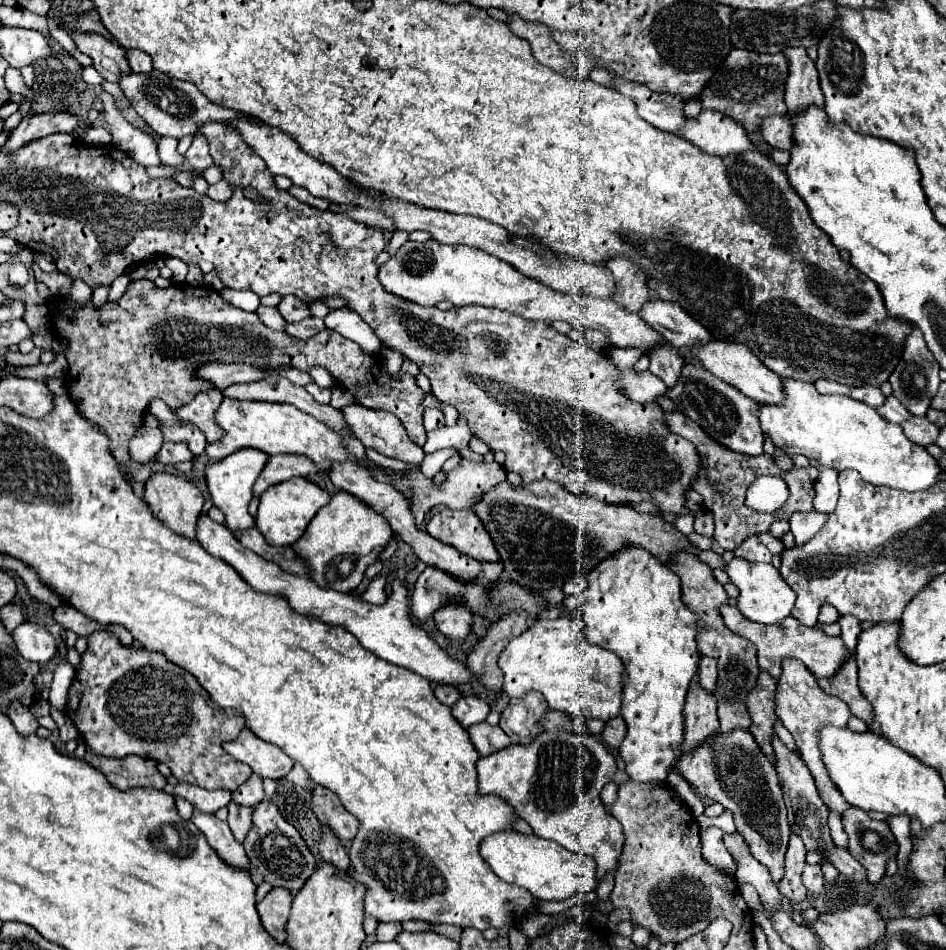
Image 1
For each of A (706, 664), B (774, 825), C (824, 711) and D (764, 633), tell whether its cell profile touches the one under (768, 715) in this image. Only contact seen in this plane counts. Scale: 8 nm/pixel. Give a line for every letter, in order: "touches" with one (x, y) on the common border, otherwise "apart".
A: apart
B: touches (759, 748)
C: touches (775, 701)
D: touches (769, 674)

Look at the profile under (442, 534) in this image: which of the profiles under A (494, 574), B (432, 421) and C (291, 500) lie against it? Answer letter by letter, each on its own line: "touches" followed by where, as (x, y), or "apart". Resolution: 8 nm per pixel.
A: touches (489, 561)
B: apart
C: apart

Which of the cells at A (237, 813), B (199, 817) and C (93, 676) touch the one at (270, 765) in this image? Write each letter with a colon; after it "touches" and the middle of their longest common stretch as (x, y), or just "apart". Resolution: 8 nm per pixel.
A: apart
B: apart
C: touches (232, 755)

